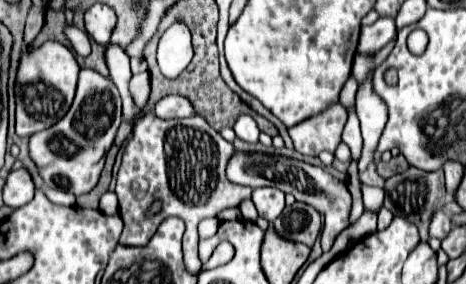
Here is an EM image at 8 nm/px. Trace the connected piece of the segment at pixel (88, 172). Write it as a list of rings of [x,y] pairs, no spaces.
[[[83,68],[75,100],[69,112],[51,128],[29,136],[29,156],[35,162],[47,188],[69,190],[75,196],[87,194],[95,188],[105,164],[105,154],[113,144],[121,124],[121,98],[117,86],[97,70]]]

